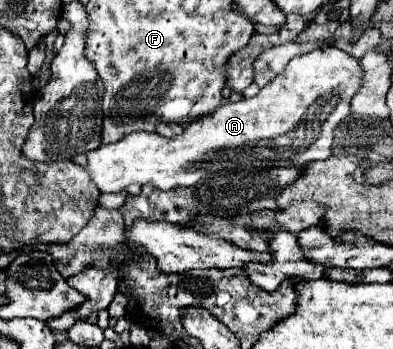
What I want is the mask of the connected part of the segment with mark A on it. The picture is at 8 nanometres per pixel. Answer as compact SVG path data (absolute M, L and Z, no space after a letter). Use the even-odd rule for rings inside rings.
M326 47L302 57L294 57L284 73L280 73L270 85L262 87L252 99L224 103L214 113L192 121L182 135L172 139L158 133L130 133L116 143L108 143L86 153L88 163L84 165L84 169L90 173L92 183L102 193L120 193L126 191L126 187L132 183L150 183L156 189L170 191L176 187L192 187L208 173L238 165L288 167L326 159L332 155L332 131L350 113L350 101L358 93L358 89L362 89L362 75L364 73L360 67L360 59L336 47Z

